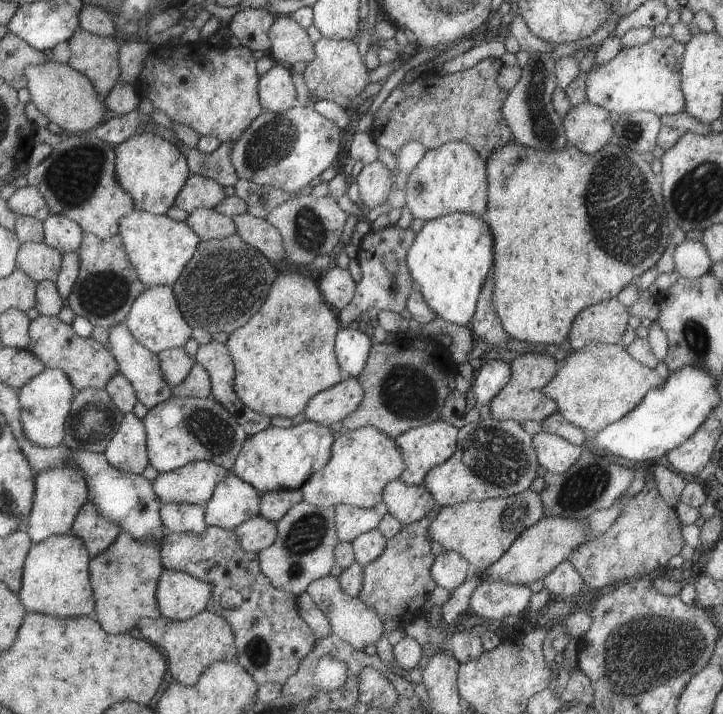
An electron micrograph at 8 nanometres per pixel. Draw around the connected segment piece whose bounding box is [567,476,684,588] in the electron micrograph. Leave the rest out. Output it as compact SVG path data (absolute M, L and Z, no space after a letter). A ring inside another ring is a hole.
M654 478L644 482L643 488L632 497L617 502L619 516L601 536L579 545L568 554L568 561L590 587L609 586L624 583L635 577L645 577L657 566L681 552L684 545L682 524L676 510L667 506L657 492ZM617 566L617 568L615 568Z

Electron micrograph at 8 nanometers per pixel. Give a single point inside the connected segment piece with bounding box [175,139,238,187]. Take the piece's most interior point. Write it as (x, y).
(216, 165)

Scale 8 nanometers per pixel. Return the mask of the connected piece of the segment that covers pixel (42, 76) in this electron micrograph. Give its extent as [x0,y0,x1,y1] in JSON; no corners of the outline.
[24,62,106,134]

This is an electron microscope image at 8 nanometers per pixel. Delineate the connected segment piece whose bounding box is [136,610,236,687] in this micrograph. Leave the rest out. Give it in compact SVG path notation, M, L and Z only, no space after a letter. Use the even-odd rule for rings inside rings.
M207 610L194 614L184 621L172 621L165 617L152 619L140 618L137 630L141 636L157 649L160 649L166 658L166 665L171 672L172 681L190 687L197 682L201 671L212 662L231 662L236 660L234 636L226 620Z

